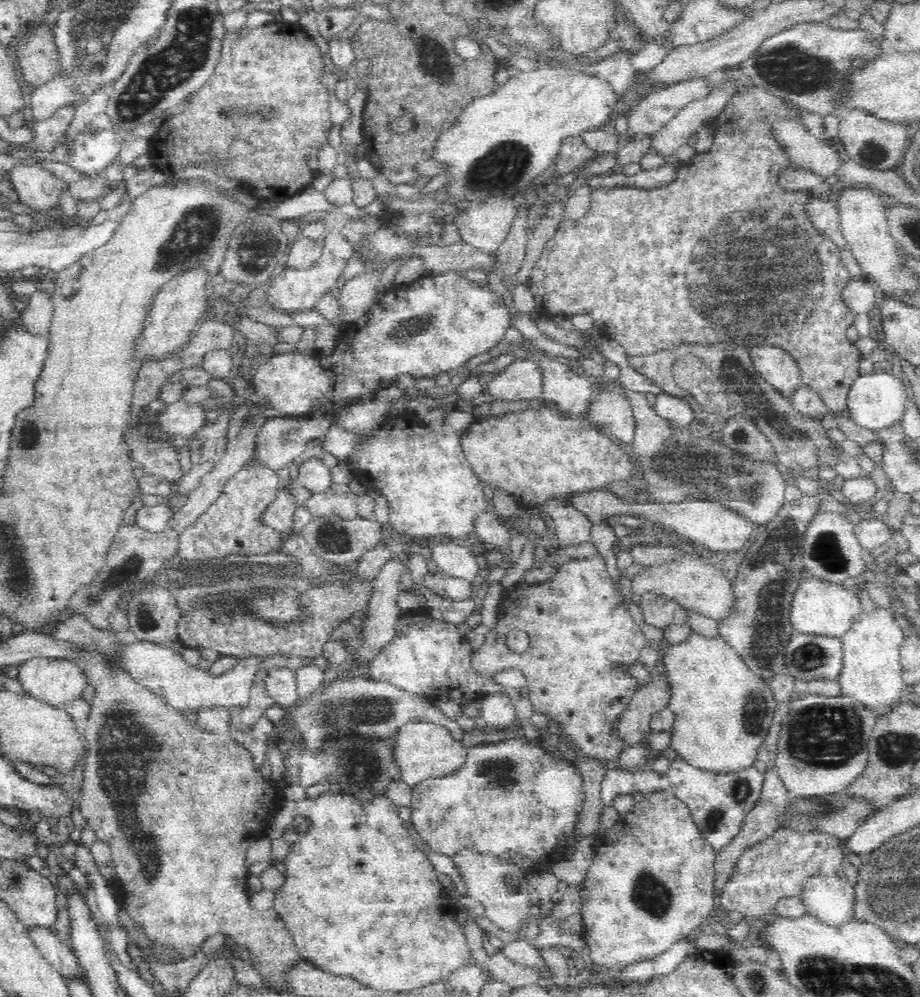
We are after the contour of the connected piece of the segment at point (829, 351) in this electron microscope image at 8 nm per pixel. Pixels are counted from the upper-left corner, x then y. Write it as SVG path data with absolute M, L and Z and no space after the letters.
M760 87L738 88L725 104L724 110L715 117L712 126L714 142L710 150L682 162L669 183L649 189L630 186L595 188L591 192L590 204L582 218L567 218L559 222L554 238L544 248L542 258L536 261L526 285L535 299L535 312L542 314L544 310L552 316L564 314L568 317L589 314L594 320L594 326L598 327L605 337L622 345L629 356L649 355L657 350L684 343L714 344L722 341L740 342L746 348L762 345L785 348L798 365L802 384L808 385L818 393L827 410L846 411L850 385L860 376L860 352L846 337L846 331L852 326L856 314L848 310L842 302L842 290L846 288L851 276L841 263L840 247L816 231L807 217L805 201L810 194L807 194L806 190L789 191L777 183L778 173L784 167L798 168L788 161L784 149L772 138L771 128L765 122L768 113L788 115L790 119L802 120L800 109L790 108L784 99Z

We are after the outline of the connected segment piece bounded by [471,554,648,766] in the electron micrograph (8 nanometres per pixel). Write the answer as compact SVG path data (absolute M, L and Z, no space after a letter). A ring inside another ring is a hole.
M592 554L584 560L573 558L567 567L561 568L543 583L528 586L520 582L518 588L505 589L497 608L496 628L485 635L485 643L480 649L471 653L472 667L487 679L508 668L522 673L533 710L552 715L564 729L564 736L541 734L541 742L549 746L548 750L558 748L561 758L574 766L574 747L580 747L584 753L600 759L602 764L614 762L628 747L613 736L613 724L639 688L630 668L638 660L642 648L648 645L648 640L622 600L620 588L608 574L608 566L601 554ZM513 629L524 631L530 637L529 647L523 653L514 653L506 646L506 636Z

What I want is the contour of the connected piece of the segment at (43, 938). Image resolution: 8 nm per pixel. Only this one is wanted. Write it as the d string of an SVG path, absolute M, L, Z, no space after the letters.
M26 926L28 936L33 942L33 945L41 952L43 957L52 964L52 967L60 972L66 980L74 978L74 976L79 976L79 978L84 978L82 975L82 970L78 969L78 962L74 956L73 950L70 946L60 941L55 934L53 928L45 926Z

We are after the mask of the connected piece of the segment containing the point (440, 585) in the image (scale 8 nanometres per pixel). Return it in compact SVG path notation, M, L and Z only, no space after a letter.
M440 569L437 572L428 572L422 582L432 592L448 600L464 600L474 597L474 582L464 578L446 575Z

